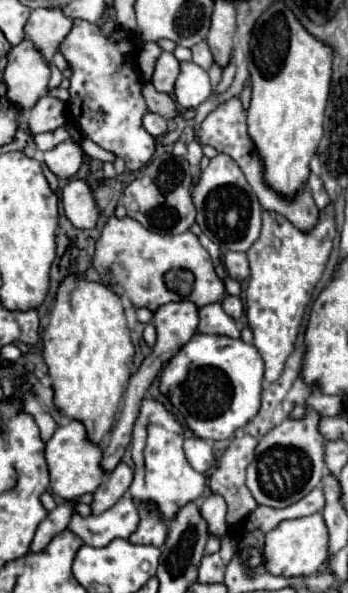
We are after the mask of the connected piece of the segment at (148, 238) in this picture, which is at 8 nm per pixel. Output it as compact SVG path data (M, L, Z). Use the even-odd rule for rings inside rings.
M128 215L124 219L108 219L98 239L92 267L98 271L98 279L102 283L122 287L134 307L148 307L150 311L156 311L158 307L180 299L190 299L198 303L198 307L204 307L208 303L222 301L224 297L224 283L216 277L208 251L200 245L198 237L192 231L180 235L158 235L144 229L136 219ZM172 269L188 269L194 273L192 293L188 297L182 297L166 287L164 275Z

